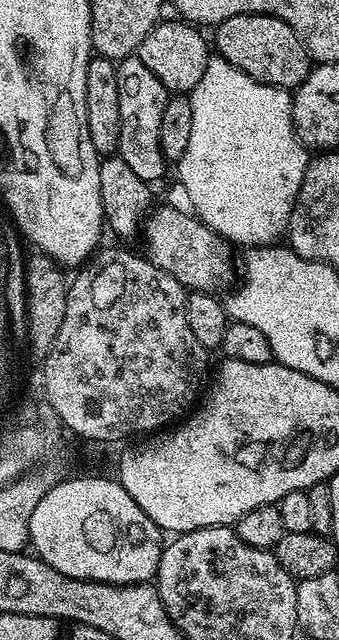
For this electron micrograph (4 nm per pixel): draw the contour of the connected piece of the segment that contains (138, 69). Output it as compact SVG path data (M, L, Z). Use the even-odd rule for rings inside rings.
M136 57L123 59L118 63L116 85L120 89L120 141L116 152L117 158L122 159L124 165L128 165L128 169L132 169L136 177L140 177L140 181L151 185L157 184L157 179L164 178L168 168L168 162L160 145L160 120L164 117L167 89L164 85L160 85L160 77L156 77L156 73L152 73L152 69L148 69L148 65L144 65L144 61Z

